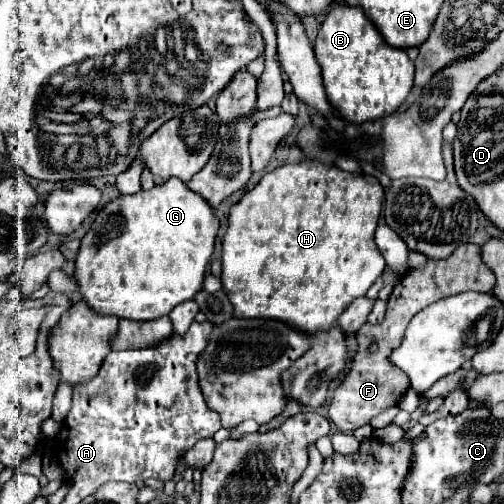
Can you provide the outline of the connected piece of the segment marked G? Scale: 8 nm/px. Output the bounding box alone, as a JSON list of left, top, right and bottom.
[73,177,219,321]

